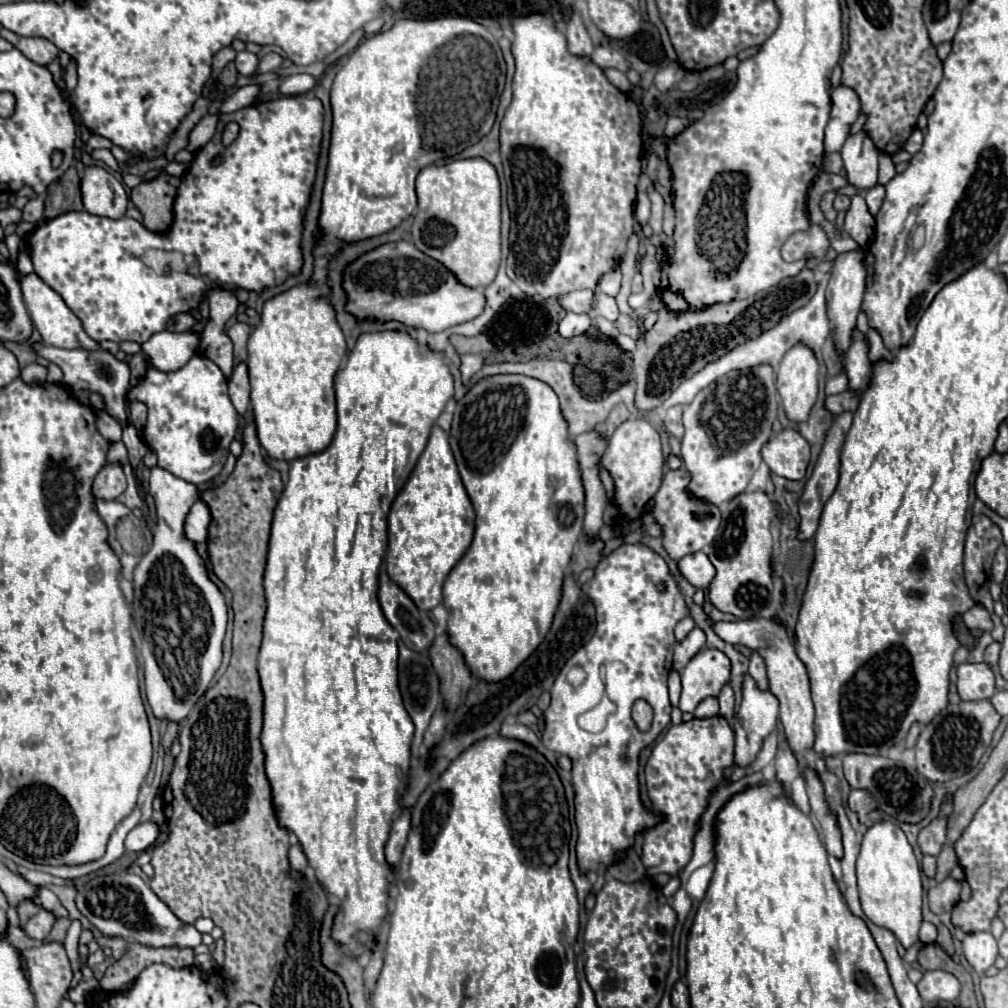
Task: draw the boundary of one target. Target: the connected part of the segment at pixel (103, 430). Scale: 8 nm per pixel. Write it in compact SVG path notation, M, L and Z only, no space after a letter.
M98 412L98 430L100 430L101 435L109 442L122 439L122 426L118 424L118 420L114 420L106 412Z

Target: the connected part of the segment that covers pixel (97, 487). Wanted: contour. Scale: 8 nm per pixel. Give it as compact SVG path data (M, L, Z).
M106 464L92 484L96 500L116 500L126 490L126 478L118 464Z

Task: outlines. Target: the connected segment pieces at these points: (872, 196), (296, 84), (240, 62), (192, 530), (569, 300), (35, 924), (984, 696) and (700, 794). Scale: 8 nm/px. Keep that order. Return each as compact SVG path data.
M876 184L874 188L866 190L866 204L868 204L868 208L870 208L872 214L878 212L878 208L882 204L882 198L884 198L884 186L882 184Z
M294 74L288 76L286 80L280 82L280 92L284 96L296 96L296 94L306 94L314 88L316 80L310 74Z
M244 50L244 52L240 52L240 54L236 54L236 68L238 68L238 72L240 74L246 74L246 76L250 76L250 74L254 74L258 68L258 58L256 58L256 54L252 54L252 52L248 52L248 50Z
M198 500L196 508L192 508L190 516L186 518L186 536L190 536L190 540L194 540L198 546L202 546L208 540L208 526L210 526L210 508Z
M578 290L578 292L570 292L570 294L562 296L560 304L568 312L588 314L590 308L592 308L592 300L594 300L594 292L592 290Z
M42 910L42 912L34 914L34 916L24 924L24 932L26 932L30 938L44 940L44 938L50 934L50 930L52 930L54 920L56 920L56 918L54 918L54 914L50 914L50 912Z
M964 662L958 666L958 694L962 700L968 700L968 702L990 700L994 690L996 690L994 672L990 664Z
M722 716L694 718L670 726L666 736L656 744L646 764L646 786L654 812L662 816L662 822L644 832L642 864L648 874L666 872L676 876L690 860L698 822L708 808L710 794L724 782L724 770L734 762L734 736L732 728Z

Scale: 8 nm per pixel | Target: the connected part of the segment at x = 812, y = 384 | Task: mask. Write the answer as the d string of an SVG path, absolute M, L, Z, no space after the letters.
M796 344L782 358L776 374L776 388L786 418L792 424L806 422L818 396L818 360L814 352L804 344Z

